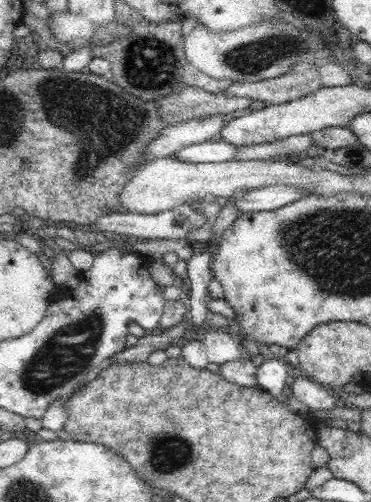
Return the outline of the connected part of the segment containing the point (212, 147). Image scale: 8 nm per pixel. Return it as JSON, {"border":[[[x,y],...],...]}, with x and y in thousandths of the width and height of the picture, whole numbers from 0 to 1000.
{"border":[[[566,279],[528,289],[491,293],[469,305],[469,319],[491,325],[598,325],[625,321],[636,313],[639,291],[615,283],[571,283]]]}

